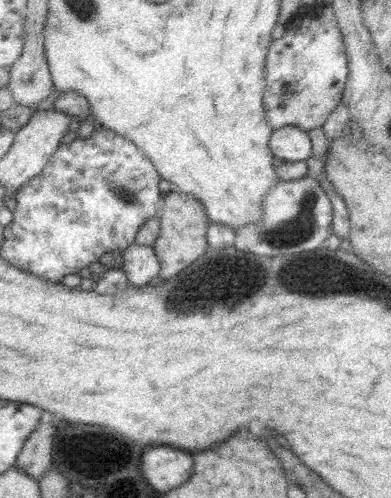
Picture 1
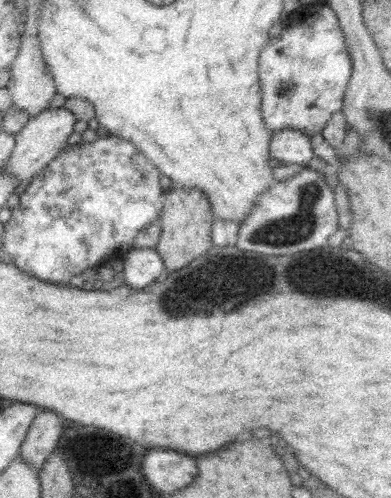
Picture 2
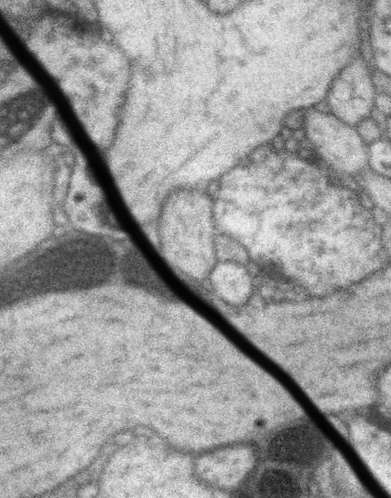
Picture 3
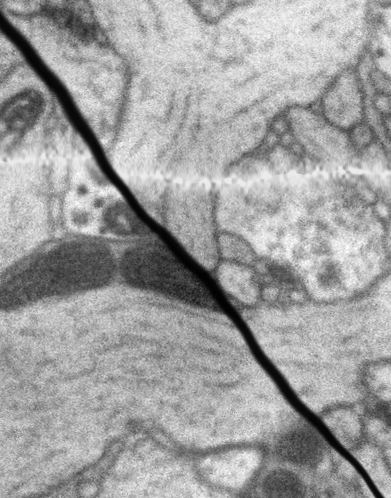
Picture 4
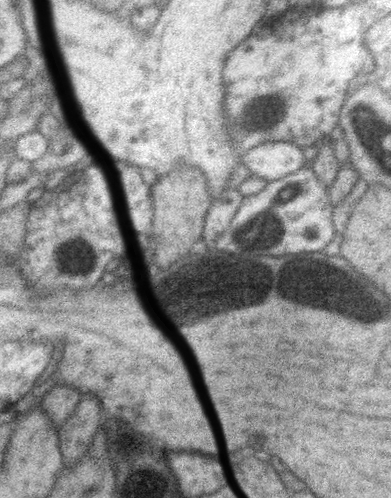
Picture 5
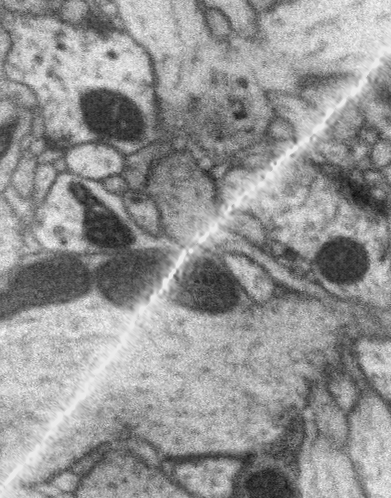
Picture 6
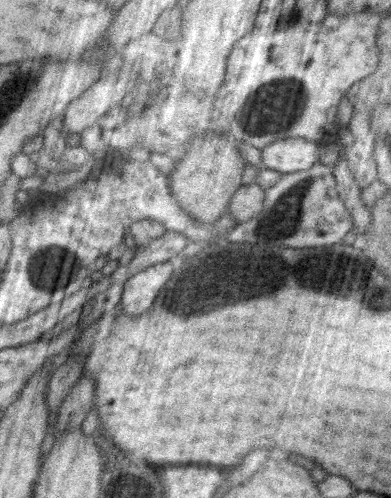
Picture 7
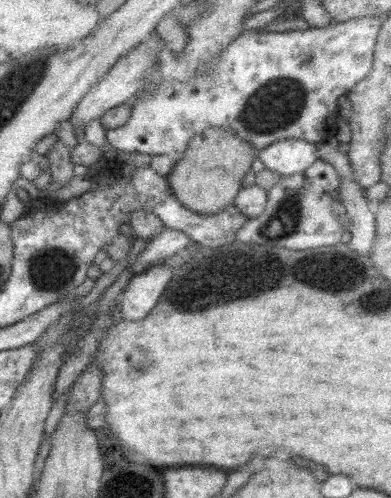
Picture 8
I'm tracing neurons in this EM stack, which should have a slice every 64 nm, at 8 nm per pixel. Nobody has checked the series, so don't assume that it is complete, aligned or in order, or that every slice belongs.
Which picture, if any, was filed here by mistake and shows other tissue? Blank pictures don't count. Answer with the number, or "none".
none

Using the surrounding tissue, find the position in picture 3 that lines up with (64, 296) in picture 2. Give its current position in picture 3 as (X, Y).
(317, 303)

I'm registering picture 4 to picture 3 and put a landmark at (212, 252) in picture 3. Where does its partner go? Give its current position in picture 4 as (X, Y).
(218, 251)

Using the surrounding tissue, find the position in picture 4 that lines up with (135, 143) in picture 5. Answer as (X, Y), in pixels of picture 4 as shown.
(216, 144)

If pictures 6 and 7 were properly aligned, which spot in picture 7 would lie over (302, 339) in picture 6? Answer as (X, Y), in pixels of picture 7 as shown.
(94, 346)

